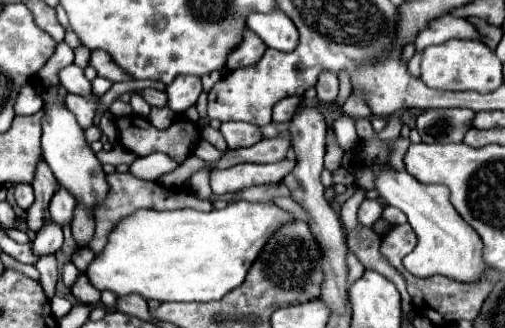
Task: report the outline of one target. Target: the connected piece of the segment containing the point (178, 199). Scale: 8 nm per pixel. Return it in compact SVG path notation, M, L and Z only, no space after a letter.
M108 174L106 182L110 186L108 196L104 202L94 206L94 218L96 218L96 230L92 240L86 244L86 248L90 248L92 252L100 252L102 244L106 244L106 232L110 232L110 228L126 214L138 210L138 208L154 208L154 210L176 210L176 208L194 208L194 210L202 210L202 212L210 212L212 210L212 202L208 200L200 200L198 196L194 196L190 190L172 190L172 188L164 188L158 182L144 182L138 180L134 176L128 174Z

